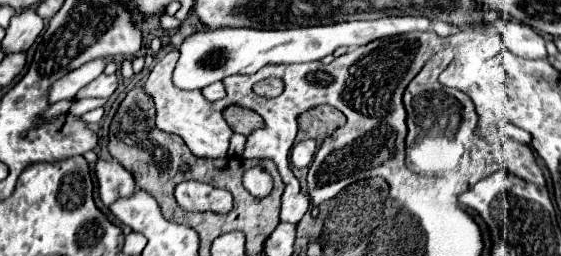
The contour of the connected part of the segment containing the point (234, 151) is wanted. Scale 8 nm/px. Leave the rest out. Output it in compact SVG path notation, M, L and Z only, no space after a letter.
M233 135L231 137L231 145L229 145L229 157L241 157L245 147L245 135Z

